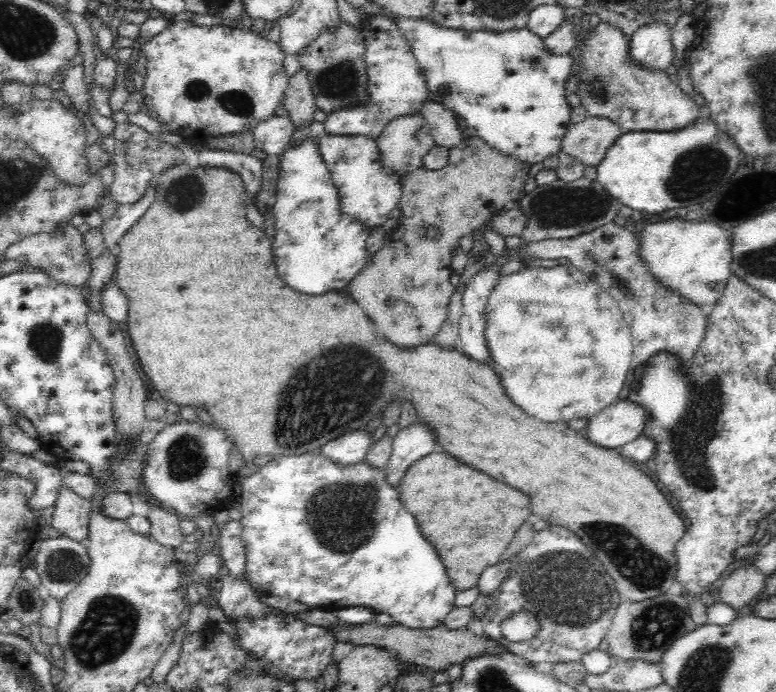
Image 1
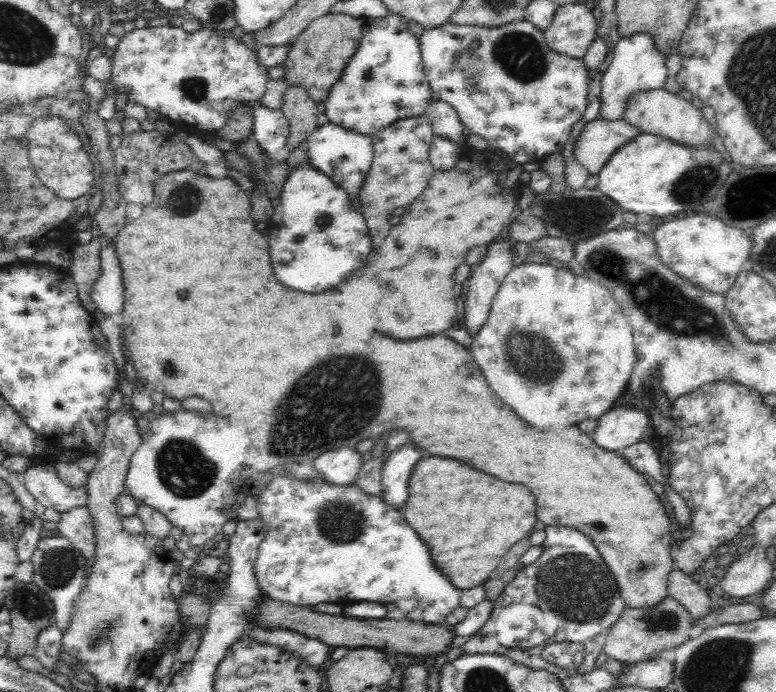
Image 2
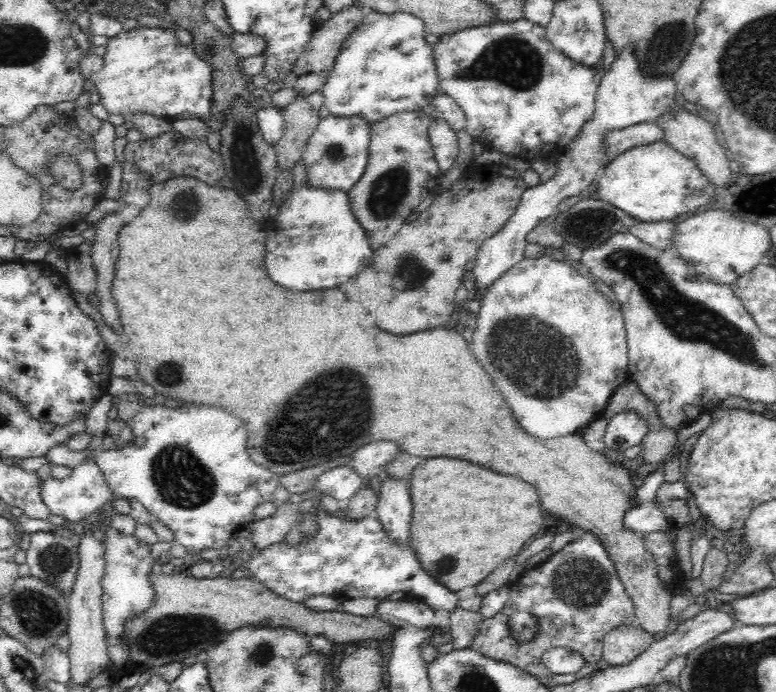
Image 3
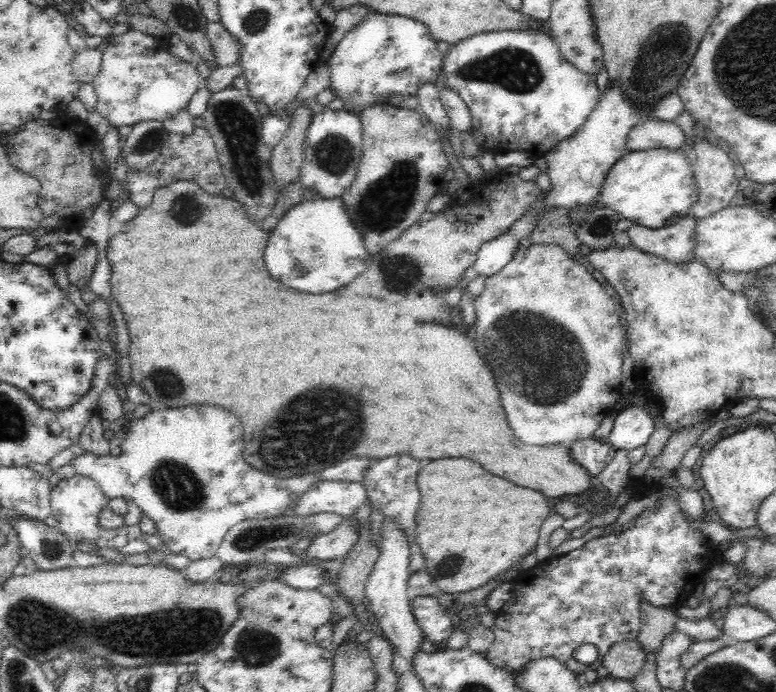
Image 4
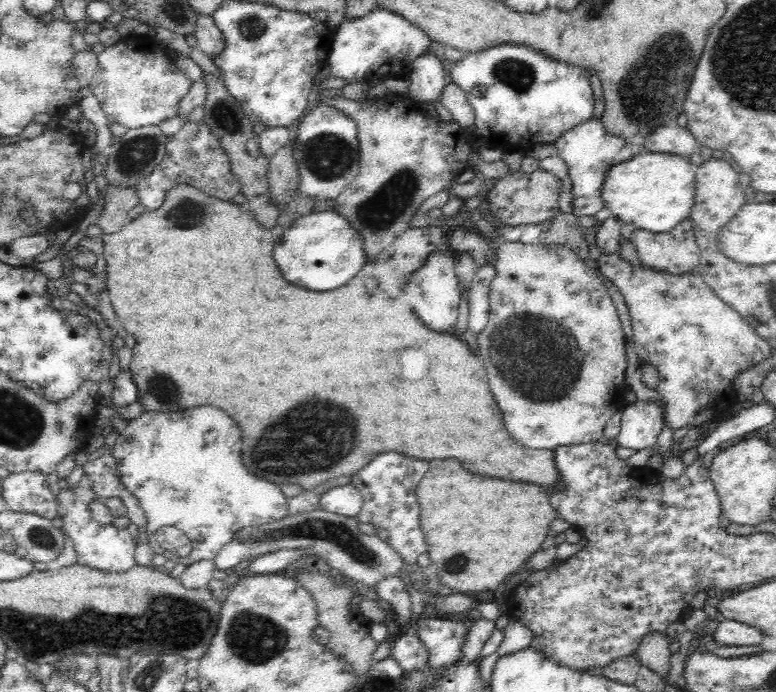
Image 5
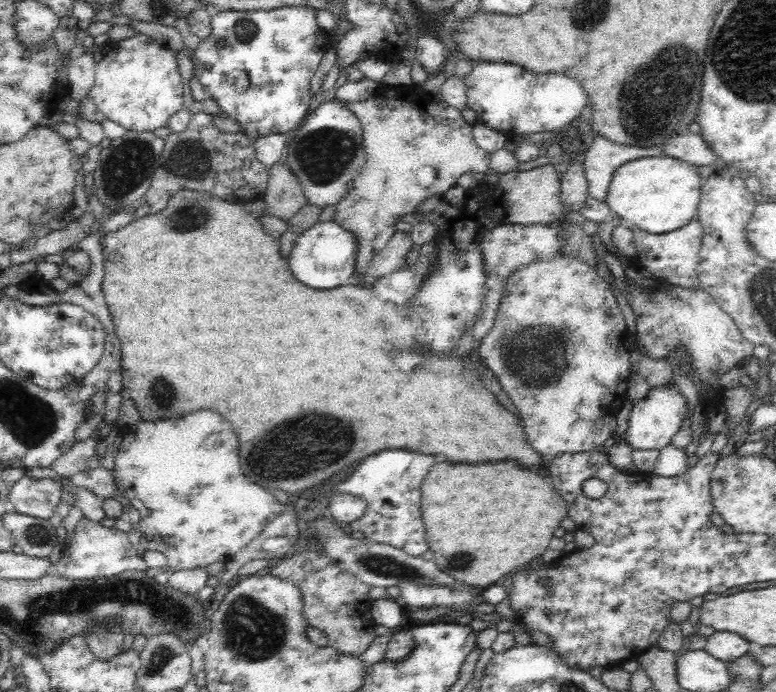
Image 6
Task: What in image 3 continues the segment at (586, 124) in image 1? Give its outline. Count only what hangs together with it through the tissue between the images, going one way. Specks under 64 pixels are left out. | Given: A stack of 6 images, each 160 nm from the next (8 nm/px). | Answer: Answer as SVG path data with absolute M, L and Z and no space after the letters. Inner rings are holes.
M656 121L638 123L637 125L609 132L605 136L605 155L607 162L612 162L616 155L637 146L644 146L656 141L664 140L661 126Z

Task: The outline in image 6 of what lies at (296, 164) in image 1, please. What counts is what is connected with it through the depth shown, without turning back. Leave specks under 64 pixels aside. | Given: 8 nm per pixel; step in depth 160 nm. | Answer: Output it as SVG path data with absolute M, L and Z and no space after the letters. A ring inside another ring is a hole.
M336 221L319 222L298 238L288 257L290 270L302 284L318 290L328 290L346 284L352 277L356 260L357 241L352 232L344 230Z

